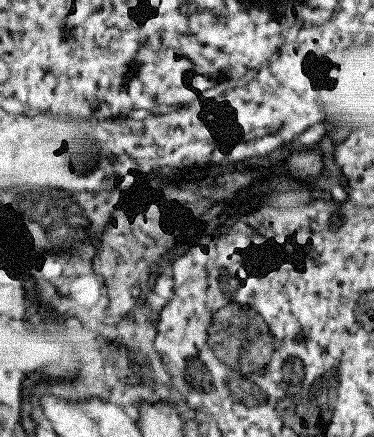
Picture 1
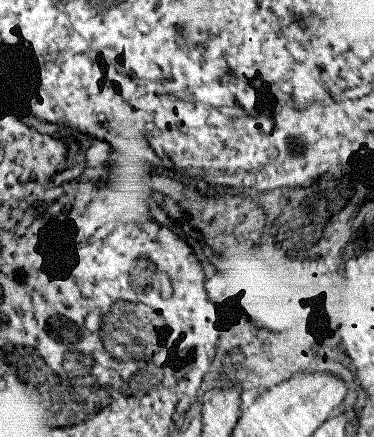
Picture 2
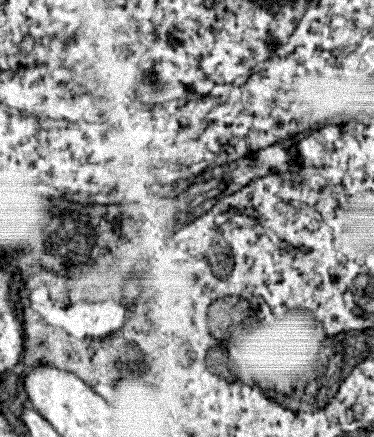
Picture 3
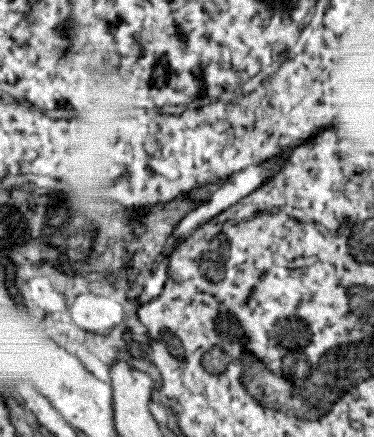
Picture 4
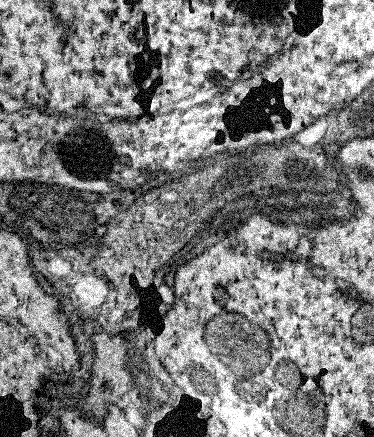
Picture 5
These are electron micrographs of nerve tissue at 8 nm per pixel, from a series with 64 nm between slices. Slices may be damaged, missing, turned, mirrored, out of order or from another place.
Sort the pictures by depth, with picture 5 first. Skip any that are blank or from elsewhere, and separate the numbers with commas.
5, 1, 2, 3, 4

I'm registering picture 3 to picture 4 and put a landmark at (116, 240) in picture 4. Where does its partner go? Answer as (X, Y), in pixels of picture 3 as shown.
(115, 241)

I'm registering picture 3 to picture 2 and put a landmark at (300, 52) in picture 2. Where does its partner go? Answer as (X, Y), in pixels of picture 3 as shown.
(72, 69)

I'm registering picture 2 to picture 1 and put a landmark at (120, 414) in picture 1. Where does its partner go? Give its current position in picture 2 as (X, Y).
(246, 412)

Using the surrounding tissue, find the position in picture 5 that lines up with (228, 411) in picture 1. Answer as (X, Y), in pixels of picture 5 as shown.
(226, 404)

